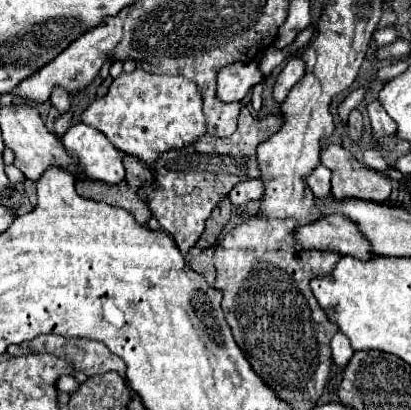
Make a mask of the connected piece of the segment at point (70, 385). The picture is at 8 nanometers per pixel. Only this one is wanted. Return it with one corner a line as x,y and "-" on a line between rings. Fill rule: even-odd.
61,376
57,381
57,389
67,393
75,392
79,388
79,383
72,376

